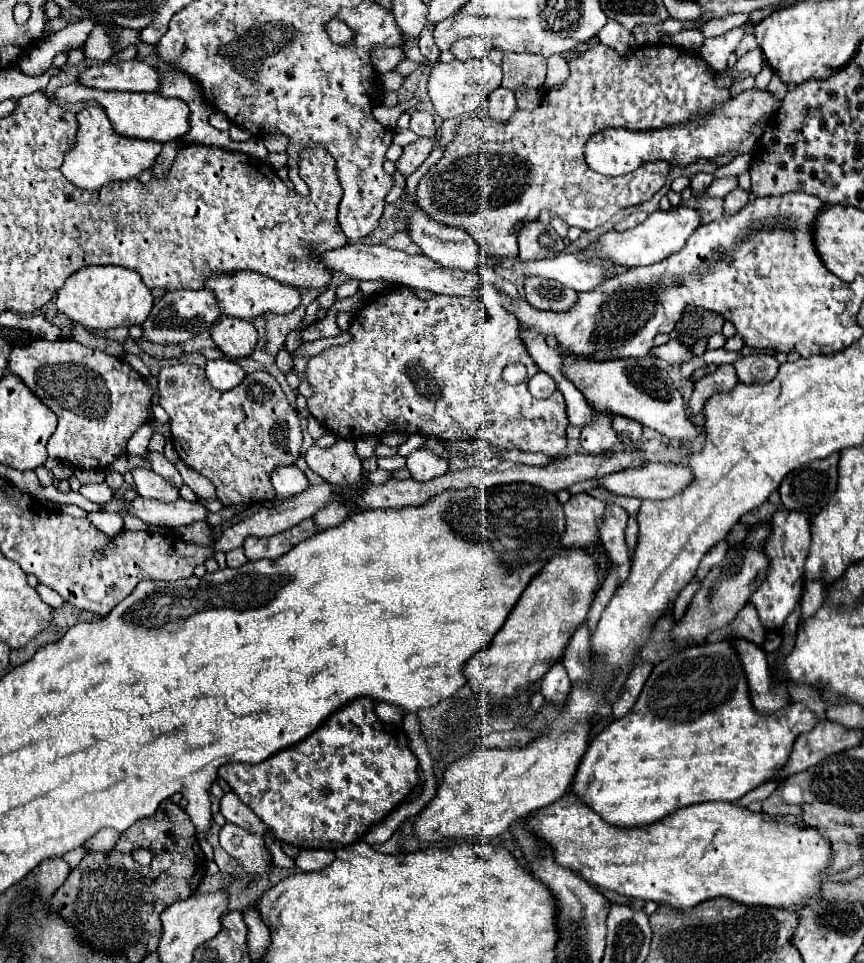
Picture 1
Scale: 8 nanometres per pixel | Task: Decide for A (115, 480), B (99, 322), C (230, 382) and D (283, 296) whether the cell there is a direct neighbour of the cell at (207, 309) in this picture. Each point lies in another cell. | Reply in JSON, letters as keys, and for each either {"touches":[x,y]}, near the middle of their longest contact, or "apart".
{"A":"apart","B":{"touches":[149,313]},"C":"apart","D":{"touches":[215,298]}}

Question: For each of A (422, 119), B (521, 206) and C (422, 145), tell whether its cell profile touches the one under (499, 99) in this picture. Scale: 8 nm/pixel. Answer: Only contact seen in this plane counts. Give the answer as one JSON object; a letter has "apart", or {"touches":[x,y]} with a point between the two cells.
{"A":"apart","B":{"touches":[503,122]},"C":"apart"}

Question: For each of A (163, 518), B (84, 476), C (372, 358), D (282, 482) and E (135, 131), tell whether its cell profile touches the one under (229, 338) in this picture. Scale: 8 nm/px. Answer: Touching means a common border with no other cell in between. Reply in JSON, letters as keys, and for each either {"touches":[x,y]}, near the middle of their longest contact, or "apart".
{"A":"apart","B":"apart","C":"apart","D":"apart","E":"apart"}

